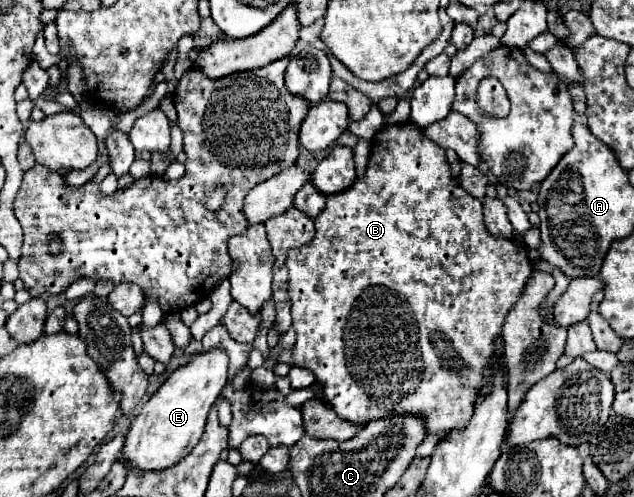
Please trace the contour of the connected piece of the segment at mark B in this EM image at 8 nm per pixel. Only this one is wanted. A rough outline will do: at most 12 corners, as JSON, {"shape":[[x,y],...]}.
{"shape":[[410,122],[286,258],[342,420],[464,430],[534,272]]}

